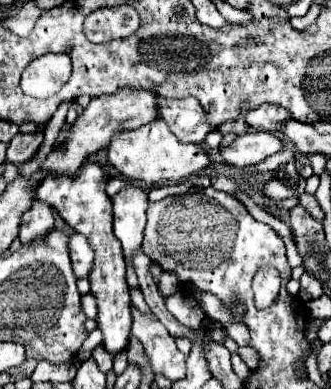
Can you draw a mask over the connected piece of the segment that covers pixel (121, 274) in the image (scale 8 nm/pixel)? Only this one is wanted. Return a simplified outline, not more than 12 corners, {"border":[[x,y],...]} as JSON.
{"border":[[101,166],[47,174],[37,198],[87,236],[97,326],[127,348],[131,300]]}

